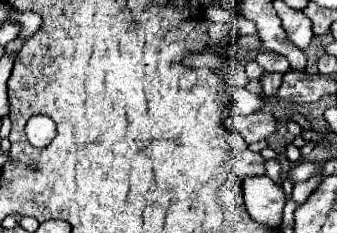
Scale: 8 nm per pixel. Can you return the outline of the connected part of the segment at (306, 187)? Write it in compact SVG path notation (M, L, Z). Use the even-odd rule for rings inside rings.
M317 177L317 179L309 179L309 181L305 181L305 183L297 183L295 187L293 187L293 193L291 193L291 199L295 201L295 203L305 203L307 201L307 195L309 193L313 193L311 189L313 187L317 187L321 183L321 177Z

